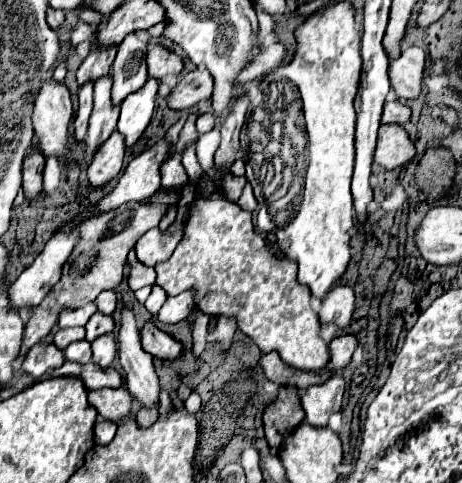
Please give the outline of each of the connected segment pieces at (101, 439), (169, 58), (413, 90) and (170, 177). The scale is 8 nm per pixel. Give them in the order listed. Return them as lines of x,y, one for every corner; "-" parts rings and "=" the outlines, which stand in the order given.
99,420
99,422
95,424
95,442
97,442
99,446
107,446
107,444
113,440
115,432
117,432
117,424
115,424
115,422
=
155,44
149,48
147,66
149,66
149,76
163,78
167,74
179,74
183,70
183,58
165,48
163,44
=
403,48
397,60
389,64
389,78
399,98
419,98
423,74
427,70
427,52
423,48
=
174,152
161,166
161,185
167,190
181,190
189,182
181,159
181,154

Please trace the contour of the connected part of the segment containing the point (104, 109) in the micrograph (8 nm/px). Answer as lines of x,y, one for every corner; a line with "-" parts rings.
111,74
103,76
103,80
95,82
95,106
93,114
89,118
89,130
87,130
87,160
91,160
93,152
99,144
103,144
111,132
115,130
119,108
121,104
111,104

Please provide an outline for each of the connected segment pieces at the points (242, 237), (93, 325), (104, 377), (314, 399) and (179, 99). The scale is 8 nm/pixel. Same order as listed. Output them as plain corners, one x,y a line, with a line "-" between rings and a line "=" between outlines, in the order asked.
213,196
211,200
195,200
191,204
183,240
177,244
167,262
155,266
155,272
157,284
165,288
167,296
195,288
195,306
201,312
209,316
235,316
239,330
251,336
261,352
279,352
281,360
291,364
291,368
303,372
321,372
327,366
327,360
331,360
329,346
321,338
321,322
311,310
311,292
307,286
297,282
297,264
289,258
279,260
275,252
265,246
265,238
255,232
251,212
239,208
227,198
=
97,312
89,322
87,322
87,340
93,342
97,336
101,334
107,334
107,332
113,332
115,330
115,320
113,316
103,316
103,312
=
65,362
61,368
51,372
49,376
77,376
91,390
99,390
105,386
109,386
109,388
121,388
123,386
123,376
113,366
99,368
95,362
89,362
89,364
=
335,372
325,384
307,388
305,396
301,398
303,410
305,410
305,422
311,426
327,426
329,416
341,410
343,404
343,392
345,392
345,380
341,372
=
197,68
185,74
175,90
169,96
169,106
175,110
193,108
197,102
211,98
213,94
213,78
205,68

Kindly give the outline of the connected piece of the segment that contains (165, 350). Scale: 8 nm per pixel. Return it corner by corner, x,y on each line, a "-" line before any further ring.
145,324
141,330
141,344
143,350
163,358
163,360
175,360
183,354
183,342
175,340
171,334
159,330
155,324

